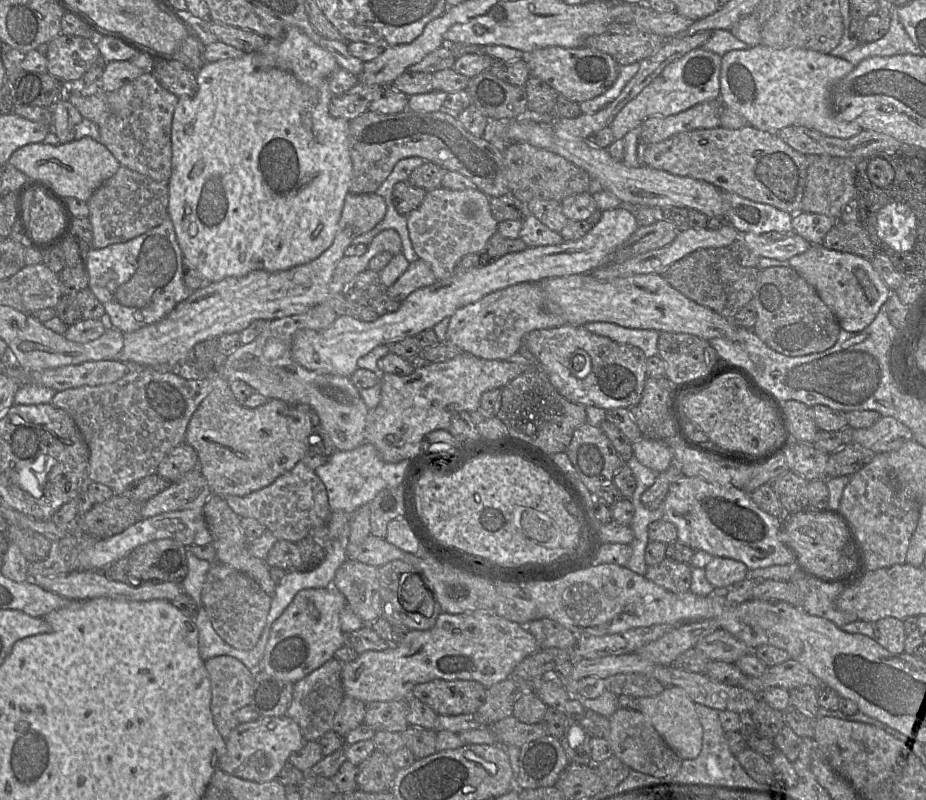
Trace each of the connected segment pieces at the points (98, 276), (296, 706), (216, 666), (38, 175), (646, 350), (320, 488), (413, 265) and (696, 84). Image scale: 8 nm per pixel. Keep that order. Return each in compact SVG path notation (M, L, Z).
M169 216L161 225L127 242L111 244L102 249L91 247L86 260L86 270L89 274L88 288L103 305L110 317L112 328L122 333L131 333L160 321L192 294L184 283L183 255Z
M335 657L294 683L292 698L286 715L300 727L306 741L318 741L326 732L332 730L332 721L345 697L342 684L343 664Z
M219 655L205 660L205 668L211 681L210 708L214 724L220 735L227 739L231 731L239 725L236 712L250 704L256 671L250 670L238 659L227 655Z
M90 137L57 146L43 143L28 144L17 149L8 163L23 172L29 179L44 181L58 194L85 202L120 167L120 163L105 145Z
M589 322L583 327L591 333L641 349L646 358L658 355L660 332L653 329L627 328L608 322Z
M302 461L264 488L245 496L228 495L224 498L230 508L241 518L254 518L271 531L278 540L294 543L307 536L317 535L318 531L326 525L332 512L323 482Z
M421 259L411 262L406 271L391 286L384 289L389 298L402 302L417 289L430 286L437 279L428 263Z
M702 49L692 50L669 64L617 114L610 125L615 140L624 139L647 118L676 115L700 103L720 99L720 71L721 56Z

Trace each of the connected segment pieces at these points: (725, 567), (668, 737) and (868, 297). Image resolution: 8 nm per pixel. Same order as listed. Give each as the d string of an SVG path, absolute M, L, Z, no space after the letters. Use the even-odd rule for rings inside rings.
M714 556L705 566L707 581L714 588L729 586L747 577L748 568L741 561Z
M666 686L657 696L638 699L639 711L679 758L692 759L699 754L702 747L702 726L695 711L695 703L682 688Z
M811 245L804 253L789 259L798 275L811 285L834 313L840 328L860 332L870 325L892 292L873 268L871 261L855 254Z

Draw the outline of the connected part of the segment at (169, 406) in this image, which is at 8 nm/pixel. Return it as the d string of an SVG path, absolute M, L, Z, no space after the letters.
M126 365L129 373L114 383L59 391L50 402L67 412L82 433L90 451L90 482L108 486L115 495L122 495L132 482L157 473L163 458L185 441L193 413L212 389L204 375L187 380L174 370Z

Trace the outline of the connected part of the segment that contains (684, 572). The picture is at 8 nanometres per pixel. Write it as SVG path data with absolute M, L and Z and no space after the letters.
M665 558L655 566L648 566L645 577L672 593L685 593L691 584L691 565Z

